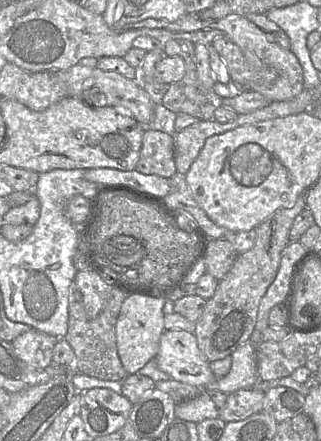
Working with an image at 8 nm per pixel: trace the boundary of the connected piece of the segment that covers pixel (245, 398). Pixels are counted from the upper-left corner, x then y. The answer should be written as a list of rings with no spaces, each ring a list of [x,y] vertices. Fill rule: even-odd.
[[[244,388],[227,394],[218,417],[225,423],[244,420],[262,411],[264,396],[265,392],[260,388]]]

